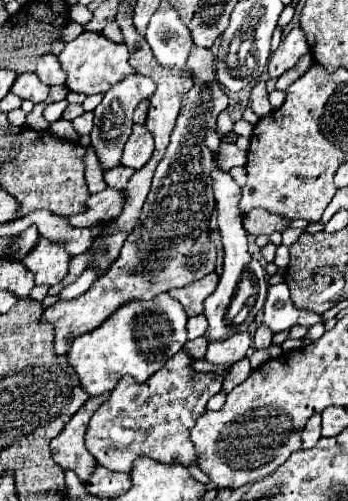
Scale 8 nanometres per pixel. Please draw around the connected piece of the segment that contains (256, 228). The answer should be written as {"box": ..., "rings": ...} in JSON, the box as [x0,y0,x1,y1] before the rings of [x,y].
{"box":[245,209,291,235],"rings":[[[253,209],[245,215],[245,229],[249,235],[271,235],[275,231],[285,231],[291,225],[291,219],[269,213],[265,209]]]}

